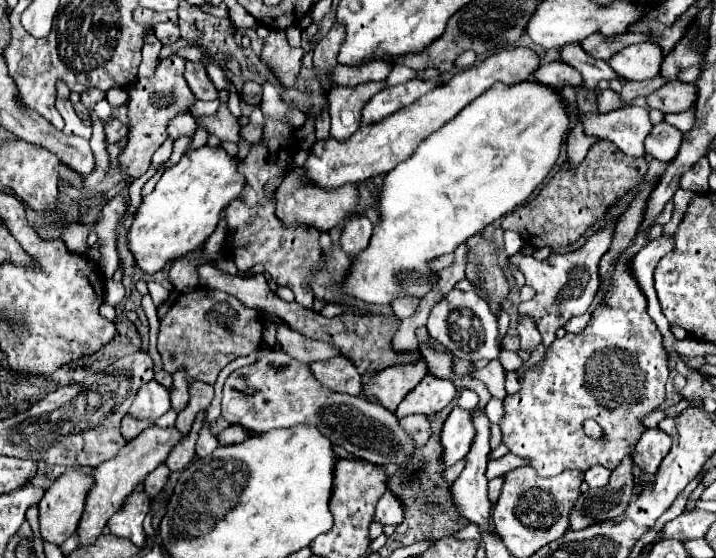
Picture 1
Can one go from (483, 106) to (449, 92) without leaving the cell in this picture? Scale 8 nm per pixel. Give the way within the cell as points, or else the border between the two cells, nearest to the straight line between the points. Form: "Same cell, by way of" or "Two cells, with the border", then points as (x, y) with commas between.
Two cells, with the border (438, 131), (447, 122), (454, 120), (455, 116), (458, 116), (471, 102), (482, 96), (483, 92), (492, 88), (496, 83), (516, 84)

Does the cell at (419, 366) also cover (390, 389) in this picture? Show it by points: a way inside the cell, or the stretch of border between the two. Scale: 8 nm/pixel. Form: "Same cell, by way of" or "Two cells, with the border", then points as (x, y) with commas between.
Same cell, by way of (406, 384)

